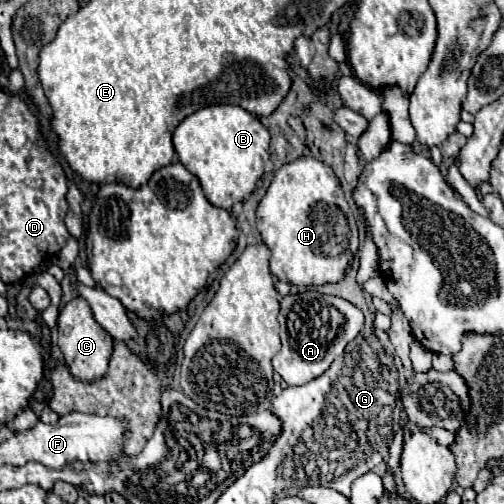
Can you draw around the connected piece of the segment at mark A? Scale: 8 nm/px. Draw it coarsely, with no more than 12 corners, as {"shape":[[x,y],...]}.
{"shape":[[281,298],[273,368],[289,386],[321,376],[363,328],[343,298]]}

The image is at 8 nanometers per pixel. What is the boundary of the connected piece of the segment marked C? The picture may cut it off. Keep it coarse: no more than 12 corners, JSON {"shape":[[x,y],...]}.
{"shape":[[83,298],[59,312],[59,348],[73,378],[105,376],[113,338]]}

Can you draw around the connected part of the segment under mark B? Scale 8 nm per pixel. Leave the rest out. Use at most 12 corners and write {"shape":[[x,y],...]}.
{"shape":[[207,106],[173,132],[181,164],[223,210],[269,160],[267,128]]}

